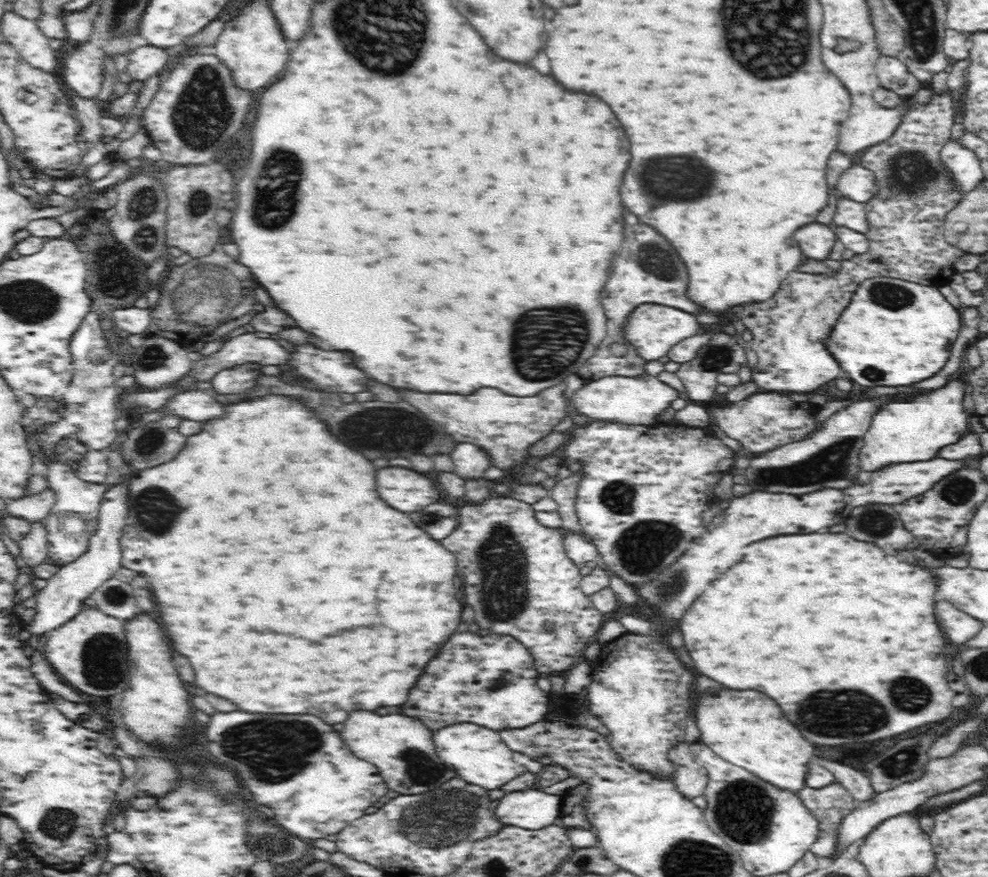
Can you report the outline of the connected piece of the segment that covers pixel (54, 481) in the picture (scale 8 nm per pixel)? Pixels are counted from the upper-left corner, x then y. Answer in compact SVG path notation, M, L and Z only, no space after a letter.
M57 460L47 466L45 477L55 496L51 512L76 512L82 518L96 515L96 510L99 510L109 489L108 484L82 480L72 465L58 463Z

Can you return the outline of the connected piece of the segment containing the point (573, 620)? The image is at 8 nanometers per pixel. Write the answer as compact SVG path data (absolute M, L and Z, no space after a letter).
M492 494L494 498L490 500L484 500L482 504L464 504L458 508L458 528L442 540L444 548L450 550L456 560L458 560L458 576L462 578L464 582L464 594L466 594L466 604L470 604L474 608L474 614L476 614L476 622L480 628L484 630L490 630L494 634L508 634L517 638L528 650L532 656L532 664L535 665L535 669L541 676L548 676L552 674L564 674L565 670L568 670L572 664L578 664L582 661L580 656L583 656L584 648L587 648L593 638L599 632L604 624L604 616L601 612L598 612L588 600L588 597L583 593L581 589L582 574L580 573L580 565L574 562L565 551L563 543L563 534L558 528L550 528L542 526L535 515L535 508L532 504L522 502L512 498L511 495L497 495Z

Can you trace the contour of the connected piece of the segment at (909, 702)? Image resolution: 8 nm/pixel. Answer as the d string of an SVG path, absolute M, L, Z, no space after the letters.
M832 532L790 534L790 536L768 538L766 542L756 542L754 546L750 546L750 554L744 556L744 560L738 562L738 566L732 566L730 570L726 570L726 574L722 574L722 578L716 578L712 596L704 594L702 598L698 598L698 602L694 602L694 606L690 606L690 610L686 610L680 622L680 630L684 634L684 644L686 644L690 658L694 660L696 668L704 676L714 678L726 688L760 690L768 694L780 704L786 718L792 724L796 724L802 736L808 738L812 744L840 746L852 740L854 742L868 742L868 740L874 742L886 736L898 736L898 734L910 732L916 726L940 722L948 718L954 710L952 698L957 692L948 688L948 680L944 676L946 674L946 660L944 660L946 640L934 616L934 578L930 578L930 574L926 574L924 568L906 564L898 560L898 556L884 554L882 548L868 544L868 542L858 542L850 538L848 534L832 534Z

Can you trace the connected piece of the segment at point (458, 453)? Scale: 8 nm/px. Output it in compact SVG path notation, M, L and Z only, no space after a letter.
M470 442L458 444L450 456L454 460L456 474L462 478L482 478L490 468L490 458L486 458L486 454L482 454L482 450Z

